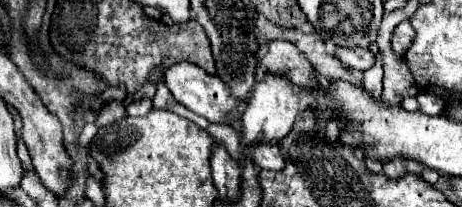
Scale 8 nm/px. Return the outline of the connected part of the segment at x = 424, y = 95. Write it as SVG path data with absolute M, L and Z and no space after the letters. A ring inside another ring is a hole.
M428 91L421 92L416 97L420 110L427 115L440 115L444 106L443 100L434 95L434 93L428 93Z

